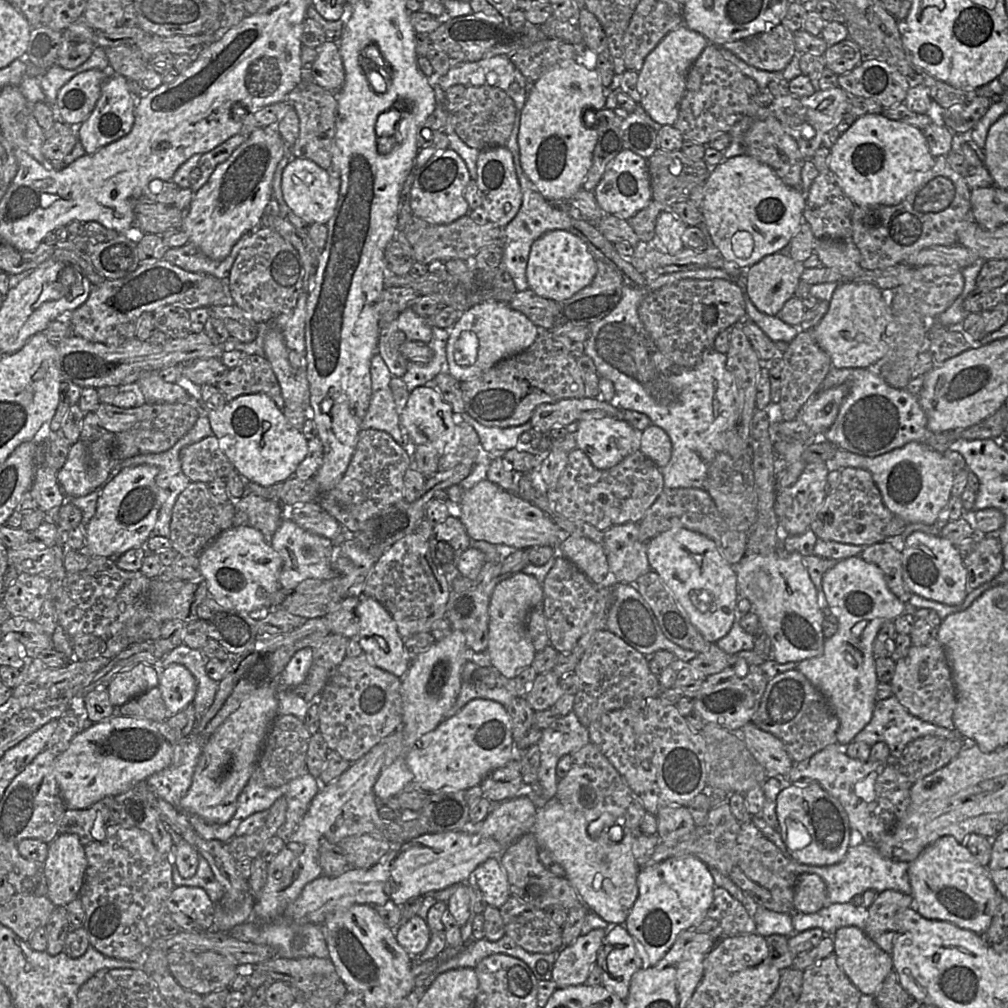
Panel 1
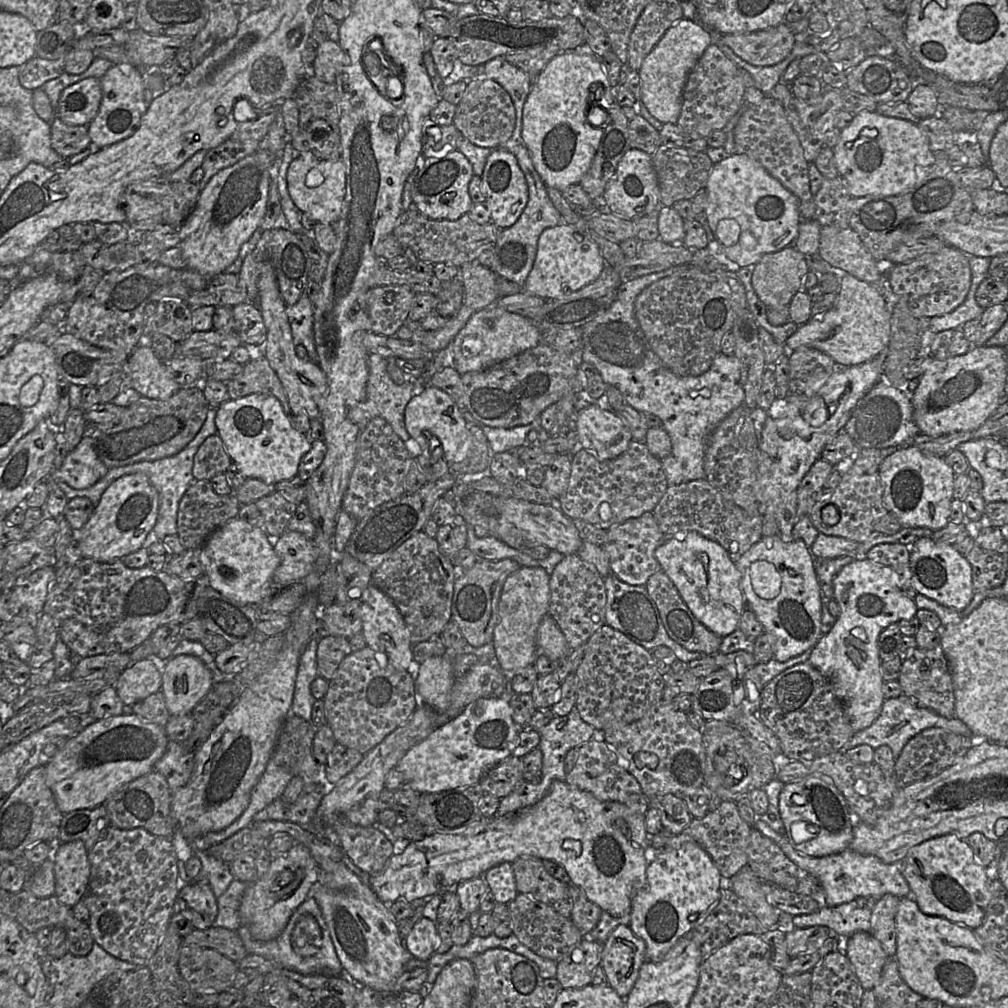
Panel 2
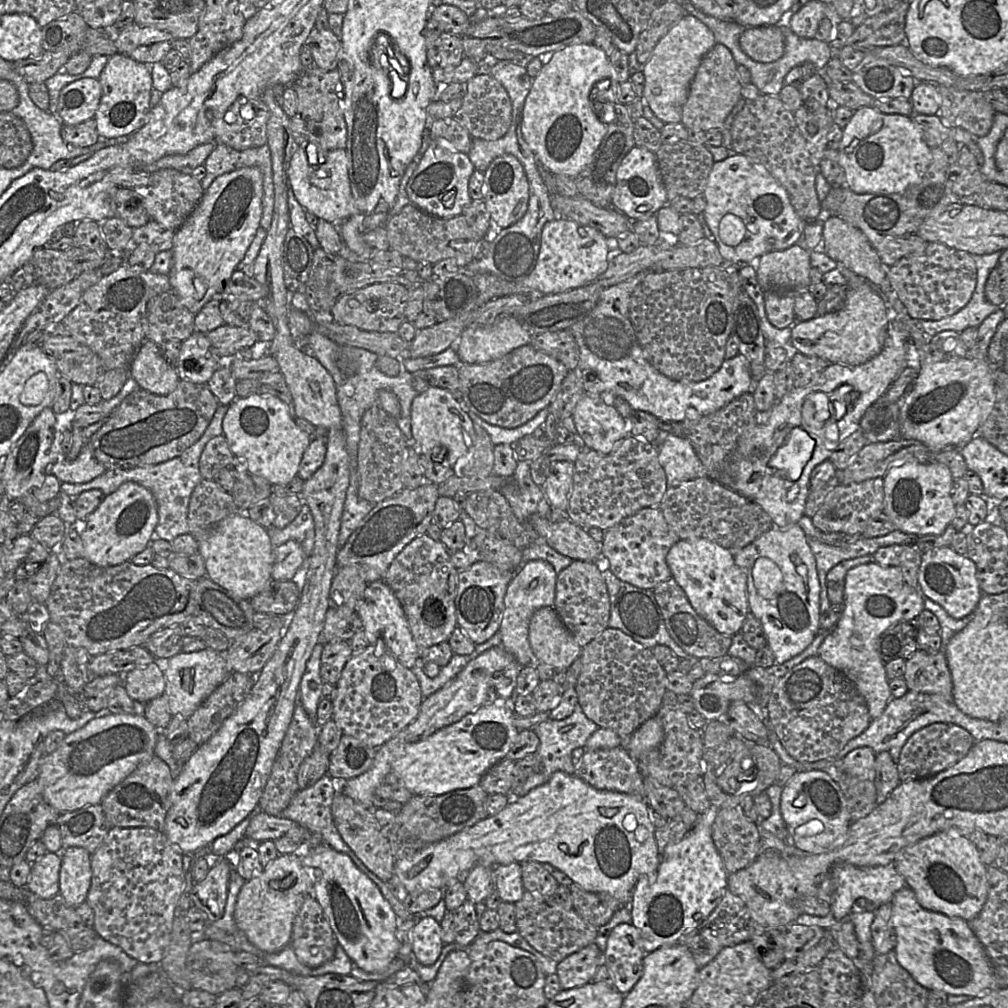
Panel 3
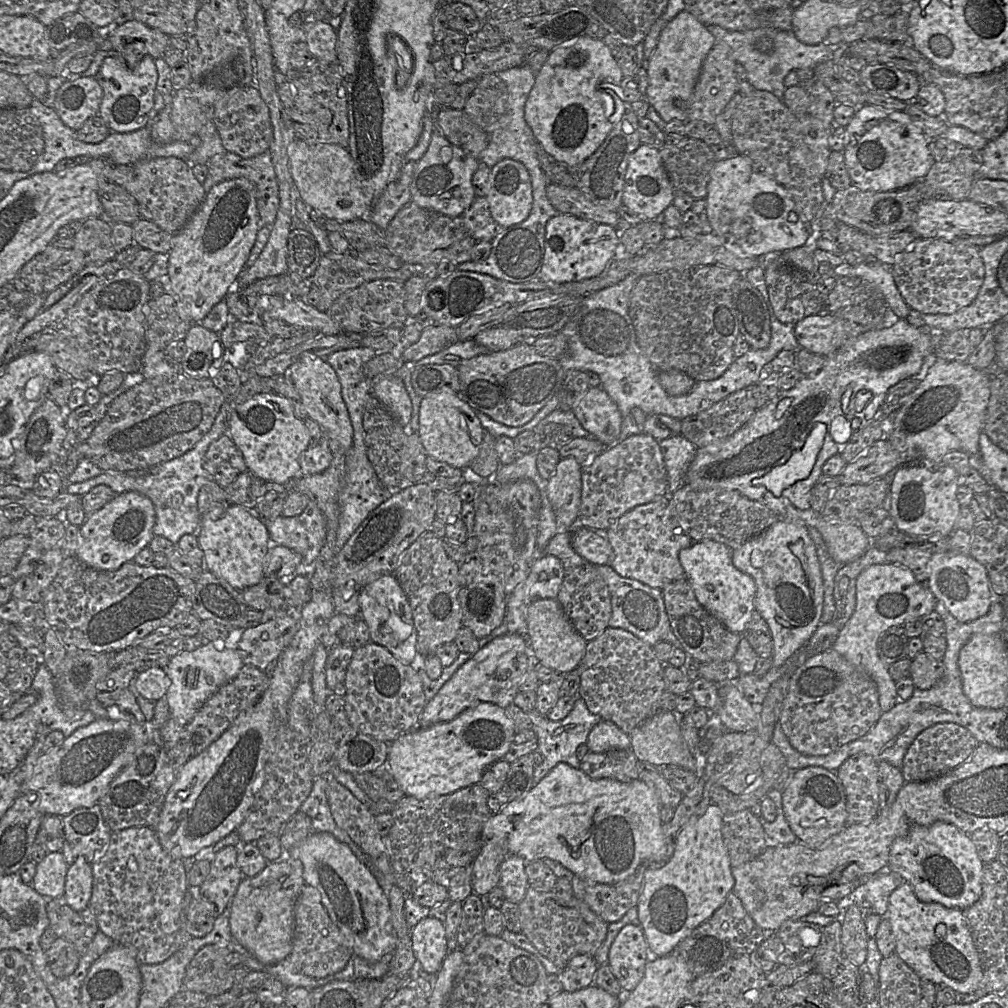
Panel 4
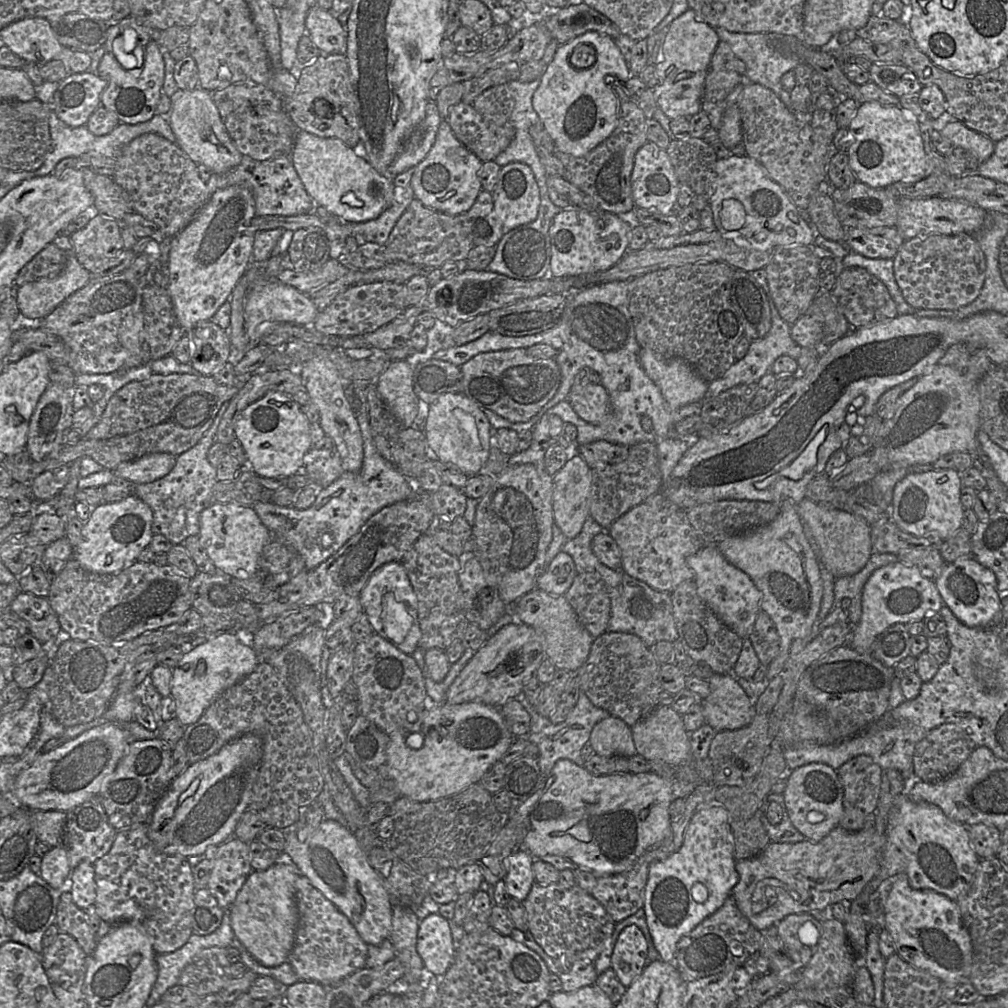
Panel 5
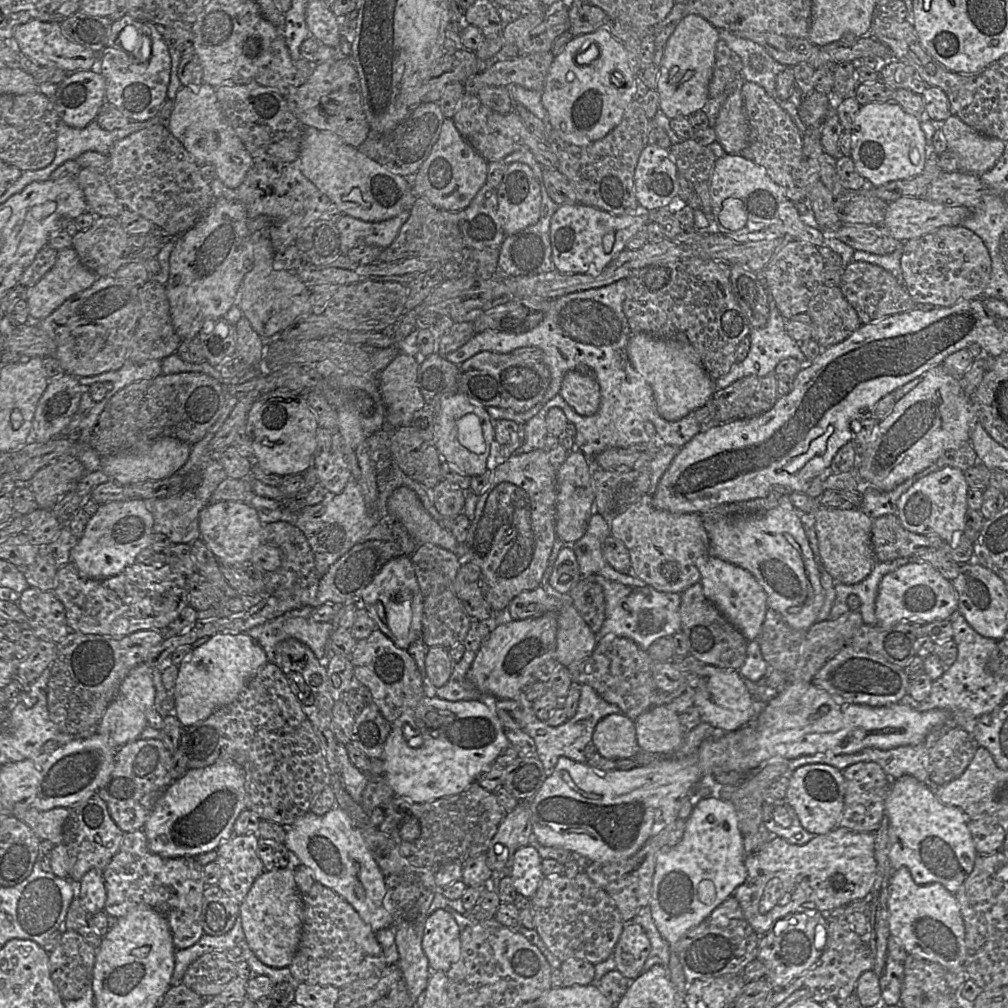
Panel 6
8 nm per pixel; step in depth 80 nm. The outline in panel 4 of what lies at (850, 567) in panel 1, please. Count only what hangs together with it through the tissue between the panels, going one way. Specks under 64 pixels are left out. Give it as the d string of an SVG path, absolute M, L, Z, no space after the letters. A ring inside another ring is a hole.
M874 564L865 568L856 579L856 606L831 648L852 664L863 668L875 681L879 705L883 712L889 711L897 702L896 682L877 654L879 636L891 626L905 624L931 613L937 603L936 597L926 584L919 583L912 571L900 564Z

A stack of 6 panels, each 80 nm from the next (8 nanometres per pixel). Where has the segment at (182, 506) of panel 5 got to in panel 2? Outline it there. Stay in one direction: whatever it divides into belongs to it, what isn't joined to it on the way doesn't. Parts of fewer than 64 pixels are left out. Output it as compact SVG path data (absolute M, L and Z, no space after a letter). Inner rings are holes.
M217 408L209 409L207 418L198 434L182 451L180 451L174 456L166 457L155 461L144 461L135 464L130 464L127 466L111 468L100 481L86 489L74 489L62 480L56 481L56 484L65 493L66 497L69 500L72 500L76 497L87 497L90 499L95 509L104 491L115 480L128 474L145 474L159 495L158 518L152 531L158 536L159 540L162 540L165 536L168 535L177 535L177 513L179 503L187 489L196 480L192 472L194 456L196 452L209 436L217 434L217 427L215 424L216 412Z

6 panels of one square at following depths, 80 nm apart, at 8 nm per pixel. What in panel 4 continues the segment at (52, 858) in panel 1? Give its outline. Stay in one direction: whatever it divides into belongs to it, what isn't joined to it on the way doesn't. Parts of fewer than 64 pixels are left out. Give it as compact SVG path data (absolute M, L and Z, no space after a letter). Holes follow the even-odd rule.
M78 856L75 862L68 867L64 897L67 904L76 912L88 907L93 887L93 872L91 864L84 856Z

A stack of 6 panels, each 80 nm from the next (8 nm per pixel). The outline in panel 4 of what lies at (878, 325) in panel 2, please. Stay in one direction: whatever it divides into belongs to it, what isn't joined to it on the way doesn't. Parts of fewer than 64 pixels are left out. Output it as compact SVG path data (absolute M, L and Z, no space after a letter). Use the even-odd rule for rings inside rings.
M826 312L803 317L794 324L794 336L799 349L827 357L849 339L869 329Z

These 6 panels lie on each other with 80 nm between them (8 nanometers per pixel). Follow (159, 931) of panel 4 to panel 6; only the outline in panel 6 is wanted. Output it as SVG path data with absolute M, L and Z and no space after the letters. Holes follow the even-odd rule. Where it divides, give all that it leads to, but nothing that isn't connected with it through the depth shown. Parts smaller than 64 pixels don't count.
M143 829L124 833L118 851L101 872L106 900L103 911L112 919L126 915L138 905L148 905L161 914L167 921L175 949L185 949L194 945L204 934L200 924L200 914L203 901L203 891L206 885L203 881L203 866L194 857L183 856L166 858L152 853L147 847L147 838Z

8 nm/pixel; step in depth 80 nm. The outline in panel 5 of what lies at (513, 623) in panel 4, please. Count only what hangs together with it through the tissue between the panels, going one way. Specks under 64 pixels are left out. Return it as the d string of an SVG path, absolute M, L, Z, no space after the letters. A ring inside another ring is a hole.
M561 550L538 577L537 588L550 595L564 596L577 574L572 557Z

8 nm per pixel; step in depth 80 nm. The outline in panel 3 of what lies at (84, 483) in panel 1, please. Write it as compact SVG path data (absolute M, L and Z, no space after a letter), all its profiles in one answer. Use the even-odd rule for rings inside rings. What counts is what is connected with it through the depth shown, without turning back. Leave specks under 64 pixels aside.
M85 443L74 460L60 458L51 465L49 473L55 475L61 483L82 484L102 475L106 468L100 464L93 454L89 443Z

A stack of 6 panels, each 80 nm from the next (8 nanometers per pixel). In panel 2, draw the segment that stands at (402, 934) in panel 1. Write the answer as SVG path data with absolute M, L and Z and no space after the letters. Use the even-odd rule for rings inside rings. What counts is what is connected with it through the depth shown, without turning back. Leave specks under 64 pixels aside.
M422 917L403 939L403 944L411 957L427 962L439 945L436 923Z

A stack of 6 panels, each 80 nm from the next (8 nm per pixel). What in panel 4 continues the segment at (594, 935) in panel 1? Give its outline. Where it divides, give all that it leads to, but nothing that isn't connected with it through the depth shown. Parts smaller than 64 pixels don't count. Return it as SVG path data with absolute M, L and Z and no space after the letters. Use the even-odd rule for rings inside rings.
M593 955L574 956L558 975L563 990L574 992L594 984L598 964Z

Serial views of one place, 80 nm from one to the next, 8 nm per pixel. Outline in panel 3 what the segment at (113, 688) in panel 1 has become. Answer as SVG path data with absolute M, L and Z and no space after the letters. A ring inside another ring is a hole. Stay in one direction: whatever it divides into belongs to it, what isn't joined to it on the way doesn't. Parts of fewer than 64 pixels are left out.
M156 659L145 667L135 668L123 675L122 685L133 701L147 703L164 694L166 682L163 664L165 662Z

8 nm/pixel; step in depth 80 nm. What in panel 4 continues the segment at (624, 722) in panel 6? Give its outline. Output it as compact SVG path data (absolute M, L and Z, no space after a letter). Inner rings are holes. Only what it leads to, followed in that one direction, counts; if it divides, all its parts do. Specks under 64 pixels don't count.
M600 721L589 733L586 745L590 752L604 753L611 750L630 749L630 734L623 732L616 724L610 721Z

